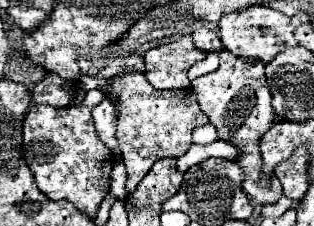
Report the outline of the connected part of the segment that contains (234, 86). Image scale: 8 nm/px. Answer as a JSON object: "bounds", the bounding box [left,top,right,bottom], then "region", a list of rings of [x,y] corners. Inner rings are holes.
{"bounds":[192,52,282,206],"region":[[[220,52],[220,68],[216,72],[210,72],[206,76],[200,76],[192,82],[192,92],[198,96],[202,112],[208,116],[210,124],[216,128],[218,138],[234,144],[238,148],[238,156],[234,162],[244,170],[244,182],[242,190],[250,200],[254,200],[260,206],[276,204],[282,196],[282,184],[276,178],[276,174],[270,174],[270,184],[260,186],[258,180],[262,178],[262,154],[260,154],[260,138],[266,134],[266,130],[274,124],[276,114],[272,108],[272,94],[270,86],[264,76],[266,64],[254,64],[246,62],[242,58],[236,58],[232,52]]]}

